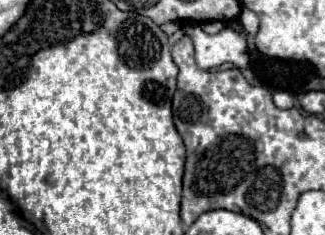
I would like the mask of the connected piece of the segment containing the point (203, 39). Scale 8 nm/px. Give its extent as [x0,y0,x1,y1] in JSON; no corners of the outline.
[185,26,251,70]

